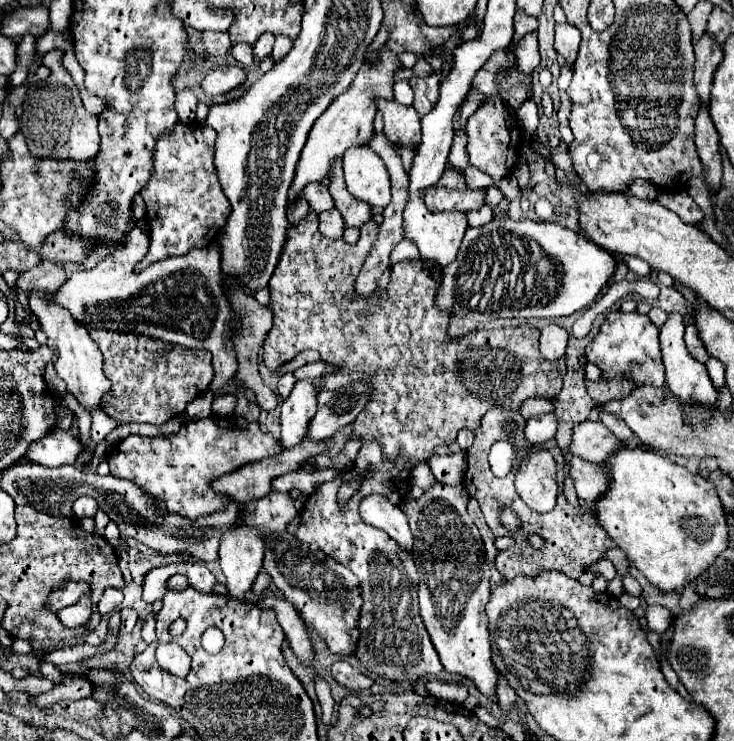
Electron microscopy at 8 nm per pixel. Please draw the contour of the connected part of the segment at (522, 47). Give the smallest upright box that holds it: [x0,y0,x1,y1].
[516,31,540,75]

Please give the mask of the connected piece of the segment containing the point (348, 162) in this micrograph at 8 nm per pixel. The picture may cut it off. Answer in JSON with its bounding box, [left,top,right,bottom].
[342,145,392,209]

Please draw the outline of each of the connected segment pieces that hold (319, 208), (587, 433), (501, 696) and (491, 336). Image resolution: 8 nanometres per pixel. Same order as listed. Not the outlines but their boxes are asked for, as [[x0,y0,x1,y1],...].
[[302,183,334,213],[570,421,624,463],[496,675,516,711],[262,209,566,461]]

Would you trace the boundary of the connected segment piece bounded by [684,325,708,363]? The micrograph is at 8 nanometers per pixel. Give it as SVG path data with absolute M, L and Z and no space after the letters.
M688 325L688 327L686 327L686 335L684 335L684 341L686 341L688 353L690 353L690 355L692 355L696 361L700 361L700 363L706 363L706 361L708 361L708 353L706 353L706 349L704 349L702 341L698 339L694 325Z

